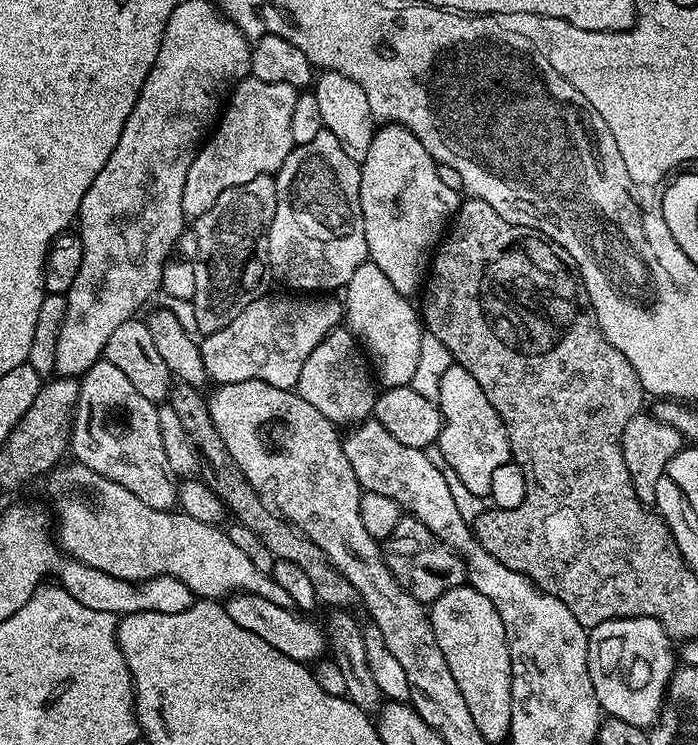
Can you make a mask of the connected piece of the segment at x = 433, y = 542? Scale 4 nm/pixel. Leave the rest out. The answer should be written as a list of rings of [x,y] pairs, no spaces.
[[[407,514],[401,515],[393,532],[383,541],[382,555],[399,584],[425,606],[432,605],[442,598],[446,590],[456,588],[466,580],[463,558],[453,548],[447,548],[434,533],[426,530],[418,518]]]

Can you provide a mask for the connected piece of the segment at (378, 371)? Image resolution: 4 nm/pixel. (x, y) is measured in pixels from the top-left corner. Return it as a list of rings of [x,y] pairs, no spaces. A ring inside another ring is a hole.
[[[371,262],[354,270],[354,278],[350,278],[344,294],[342,303],[347,327],[366,353],[375,379],[384,388],[409,387],[414,370],[418,370],[418,354],[425,334],[417,305],[409,297],[398,294],[390,278]]]

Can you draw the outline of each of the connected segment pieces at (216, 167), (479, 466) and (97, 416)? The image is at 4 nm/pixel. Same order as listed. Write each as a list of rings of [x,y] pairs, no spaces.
[[[247,75],[232,89],[218,116],[218,123],[210,138],[205,139],[199,147],[199,151],[190,162],[186,170],[186,182],[182,191],[182,210],[185,217],[195,218],[206,214],[210,206],[226,189],[234,186],[242,186],[242,182],[250,182],[259,176],[272,176],[279,172],[291,154],[294,147],[290,134],[290,121],[294,115],[294,102],[298,90],[292,86],[286,86],[284,82],[262,82]]]
[[[455,362],[450,366],[450,370],[446,370],[446,374],[442,374],[438,403],[440,412],[444,415],[438,443],[445,455],[445,462],[471,493],[487,497],[494,470],[509,463],[512,454],[504,424],[498,418],[494,406],[490,406],[490,398],[482,394],[482,386],[474,382],[474,374],[470,374],[470,370]]]
[[[101,358],[80,380],[80,397],[70,424],[70,452],[94,474],[126,486],[146,506],[167,512],[177,507],[178,484],[168,471],[156,410],[157,405],[142,398],[118,366]]]

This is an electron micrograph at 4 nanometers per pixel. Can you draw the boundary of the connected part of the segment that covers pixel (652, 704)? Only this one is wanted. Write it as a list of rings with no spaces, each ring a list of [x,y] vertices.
[[[618,618],[594,626],[588,632],[588,669],[601,709],[615,720],[651,729],[660,718],[668,683],[678,667],[672,647],[668,632],[654,618]]]

